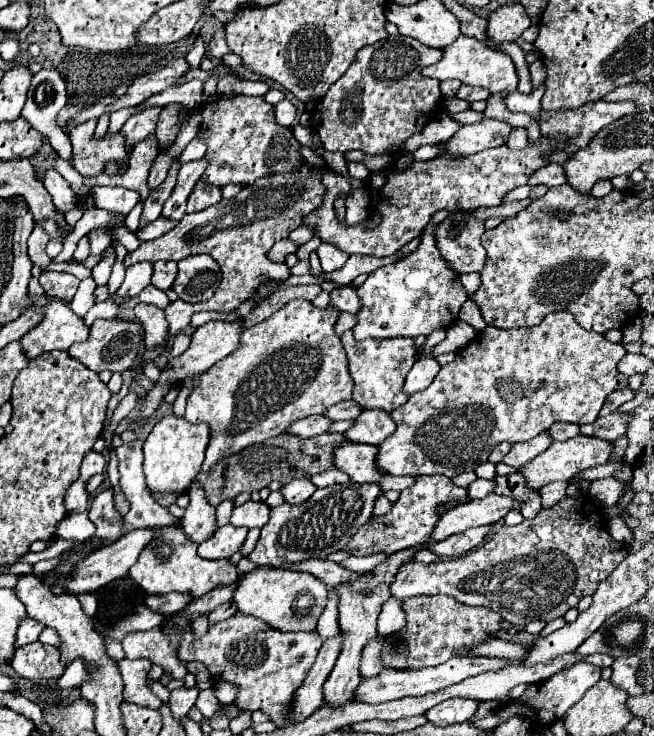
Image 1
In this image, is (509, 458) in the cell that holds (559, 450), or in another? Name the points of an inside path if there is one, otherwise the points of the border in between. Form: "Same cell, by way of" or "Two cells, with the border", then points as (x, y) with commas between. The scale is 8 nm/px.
Two cells, with the border (517, 470), (527, 465), (540, 453), (546, 451), (554, 440)

